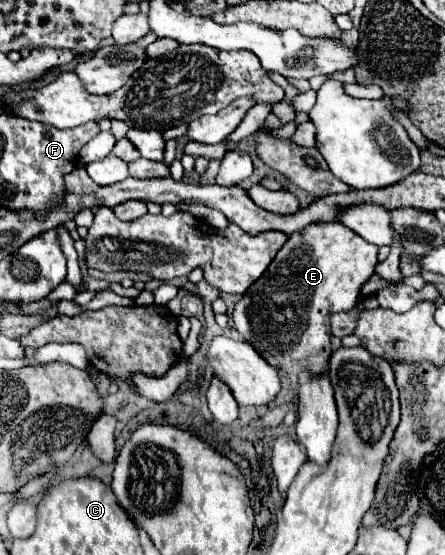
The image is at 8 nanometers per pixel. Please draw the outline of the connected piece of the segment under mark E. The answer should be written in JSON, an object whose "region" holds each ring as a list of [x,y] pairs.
{"region":[[[342,222],[308,226],[288,238],[272,264],[266,268],[266,272],[246,290],[242,300],[236,304],[232,314],[236,330],[270,366],[278,368],[282,390],[298,390],[298,378],[302,372],[316,376],[328,370],[328,360],[332,354],[330,316],[336,312],[348,312],[356,306],[360,298],[360,288],[364,286],[364,282],[370,280],[378,264],[376,254],[378,248],[374,244],[366,242],[364,238],[342,226]]]}

